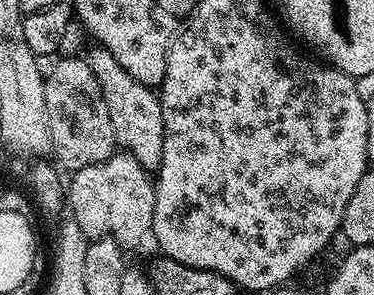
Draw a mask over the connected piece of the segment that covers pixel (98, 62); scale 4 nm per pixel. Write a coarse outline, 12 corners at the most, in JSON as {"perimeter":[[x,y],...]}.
{"perimeter":[[97,44],[98,77],[115,143],[145,170],[164,152],[159,95]]}

